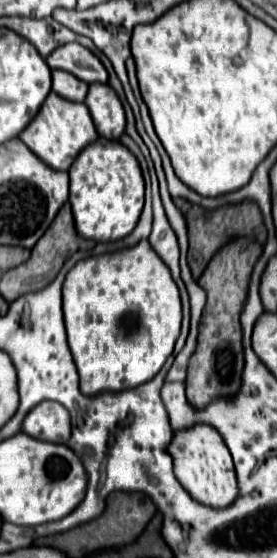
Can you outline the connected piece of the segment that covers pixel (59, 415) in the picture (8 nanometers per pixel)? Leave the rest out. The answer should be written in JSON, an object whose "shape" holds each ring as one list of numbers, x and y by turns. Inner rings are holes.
{"shape":[[43,401,27,413,21,431,39,441,67,443,71,437,71,421,63,405]]}

